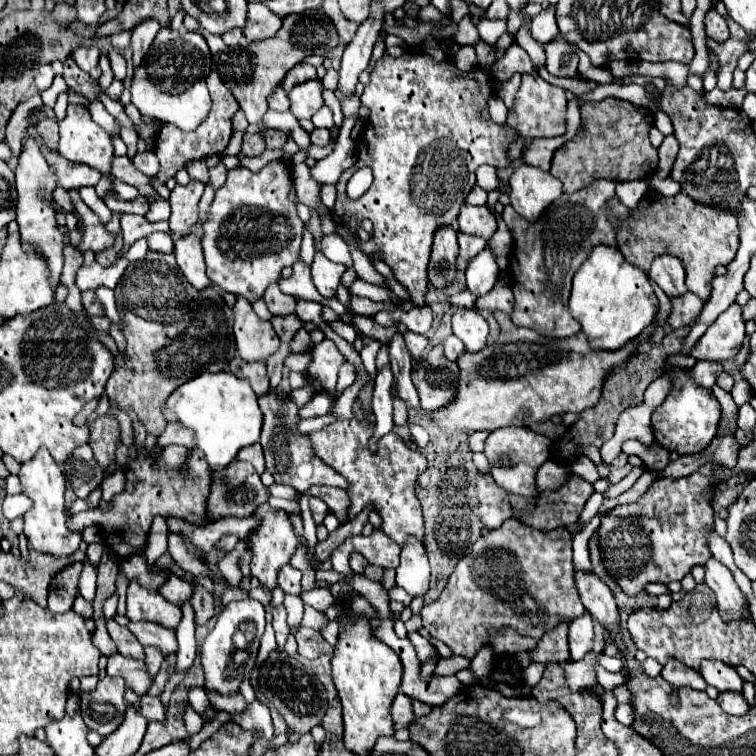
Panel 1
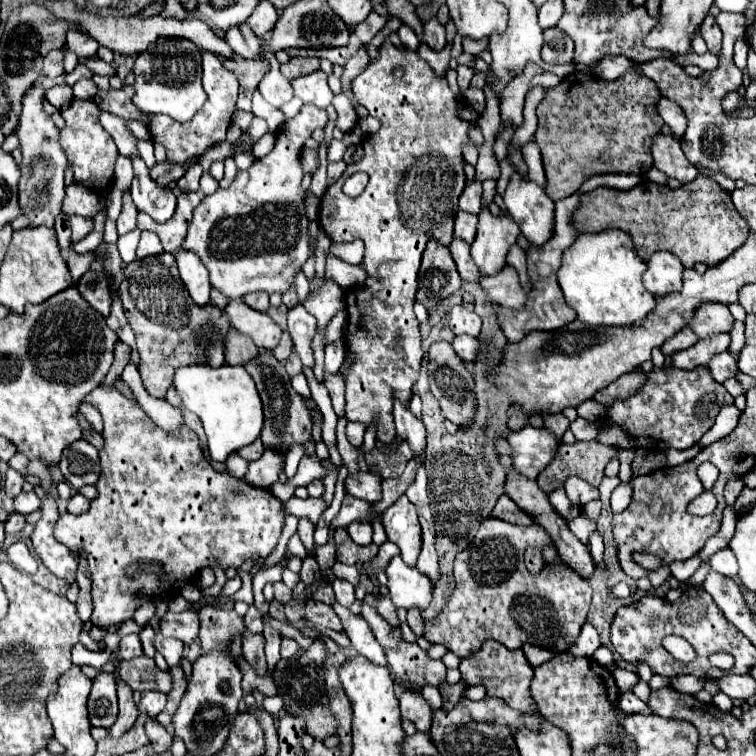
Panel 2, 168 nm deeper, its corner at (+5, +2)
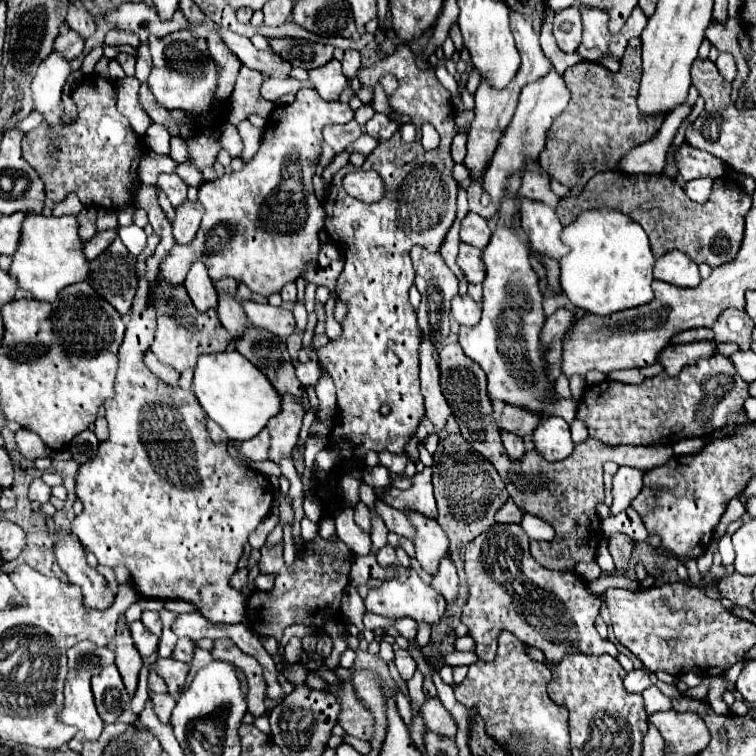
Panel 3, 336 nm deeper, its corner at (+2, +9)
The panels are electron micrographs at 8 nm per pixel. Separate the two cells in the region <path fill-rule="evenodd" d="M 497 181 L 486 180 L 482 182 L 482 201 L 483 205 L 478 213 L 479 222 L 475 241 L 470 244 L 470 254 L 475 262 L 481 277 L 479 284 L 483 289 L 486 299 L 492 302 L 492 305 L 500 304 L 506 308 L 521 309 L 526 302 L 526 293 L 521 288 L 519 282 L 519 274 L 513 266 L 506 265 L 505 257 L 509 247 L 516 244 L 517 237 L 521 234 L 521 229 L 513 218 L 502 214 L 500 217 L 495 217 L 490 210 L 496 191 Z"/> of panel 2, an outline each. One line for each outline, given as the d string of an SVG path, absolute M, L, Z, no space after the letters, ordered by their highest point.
M497 181L482 182L483 205L478 213L479 222L475 241L470 244L470 254L481 277L497 274L506 266L505 257L509 247L516 244L521 229L513 218L502 214L495 217L490 210L496 191Z
M506 265L497 274L480 277L479 284L492 305L521 309L526 302L526 293L521 288L519 274L513 266Z

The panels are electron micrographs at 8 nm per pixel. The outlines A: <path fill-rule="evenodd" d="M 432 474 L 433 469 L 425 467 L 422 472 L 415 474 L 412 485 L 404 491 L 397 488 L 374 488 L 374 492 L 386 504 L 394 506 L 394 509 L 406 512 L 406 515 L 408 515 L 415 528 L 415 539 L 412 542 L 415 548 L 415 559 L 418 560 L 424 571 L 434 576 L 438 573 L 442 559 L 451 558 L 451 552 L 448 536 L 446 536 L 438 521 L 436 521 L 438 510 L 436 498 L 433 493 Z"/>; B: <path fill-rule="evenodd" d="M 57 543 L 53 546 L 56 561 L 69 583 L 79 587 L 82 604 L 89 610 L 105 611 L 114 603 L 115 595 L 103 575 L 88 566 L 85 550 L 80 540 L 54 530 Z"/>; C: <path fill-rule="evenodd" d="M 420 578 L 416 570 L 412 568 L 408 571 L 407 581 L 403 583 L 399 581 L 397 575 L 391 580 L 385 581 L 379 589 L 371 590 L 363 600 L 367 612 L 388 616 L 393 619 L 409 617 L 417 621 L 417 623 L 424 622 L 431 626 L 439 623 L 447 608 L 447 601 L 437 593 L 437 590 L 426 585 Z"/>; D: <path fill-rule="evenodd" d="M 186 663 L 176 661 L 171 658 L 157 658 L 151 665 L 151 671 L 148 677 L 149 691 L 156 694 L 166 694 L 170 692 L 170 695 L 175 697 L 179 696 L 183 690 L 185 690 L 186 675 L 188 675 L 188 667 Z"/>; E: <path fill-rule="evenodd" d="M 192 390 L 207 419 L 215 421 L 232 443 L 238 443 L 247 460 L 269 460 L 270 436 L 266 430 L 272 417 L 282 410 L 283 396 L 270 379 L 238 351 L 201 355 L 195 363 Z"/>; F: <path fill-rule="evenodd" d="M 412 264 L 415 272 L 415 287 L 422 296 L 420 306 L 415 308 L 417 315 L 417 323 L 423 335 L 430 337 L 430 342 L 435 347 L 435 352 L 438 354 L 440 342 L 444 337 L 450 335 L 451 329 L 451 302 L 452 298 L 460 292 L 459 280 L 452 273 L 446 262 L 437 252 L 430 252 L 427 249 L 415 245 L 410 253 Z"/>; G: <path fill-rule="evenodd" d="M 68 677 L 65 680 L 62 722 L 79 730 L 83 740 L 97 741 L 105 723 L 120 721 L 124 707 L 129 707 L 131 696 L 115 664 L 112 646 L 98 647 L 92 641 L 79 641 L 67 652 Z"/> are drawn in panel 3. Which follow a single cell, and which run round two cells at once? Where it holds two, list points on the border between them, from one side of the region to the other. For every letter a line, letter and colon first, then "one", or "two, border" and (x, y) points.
A: two, border (405, 511), (417, 511), (435, 519)
B: one
C: one
D: two, border (151, 671), (154, 670), (164, 681), (168, 691)
E: two, border (265, 428), (254, 436), (241, 440), (238, 443)
F: one
G: two, border (114, 664), (108, 664), (90, 679), (90, 687), (96, 710), (105, 722)

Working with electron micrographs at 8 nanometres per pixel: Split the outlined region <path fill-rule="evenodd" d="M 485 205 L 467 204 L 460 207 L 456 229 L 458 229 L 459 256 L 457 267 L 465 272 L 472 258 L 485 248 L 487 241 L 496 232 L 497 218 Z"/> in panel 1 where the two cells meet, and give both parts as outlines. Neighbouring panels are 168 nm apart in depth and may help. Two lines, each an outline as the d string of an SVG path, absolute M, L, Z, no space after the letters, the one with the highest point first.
M465 201L458 213L456 229L460 233L490 241L497 229L494 215L485 205L472 205Z
M458 231L459 256L457 256L457 267L459 267L460 272L466 271L471 259L479 254L486 245L487 240L484 240L484 238L472 237L472 235Z

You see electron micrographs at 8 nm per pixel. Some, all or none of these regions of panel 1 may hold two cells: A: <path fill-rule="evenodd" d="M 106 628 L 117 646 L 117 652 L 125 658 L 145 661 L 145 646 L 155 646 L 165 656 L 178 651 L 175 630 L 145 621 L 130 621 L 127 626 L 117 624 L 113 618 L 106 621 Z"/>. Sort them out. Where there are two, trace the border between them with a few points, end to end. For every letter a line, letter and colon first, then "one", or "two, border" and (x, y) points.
A: two, border (127, 626), (135, 637), (144, 647)

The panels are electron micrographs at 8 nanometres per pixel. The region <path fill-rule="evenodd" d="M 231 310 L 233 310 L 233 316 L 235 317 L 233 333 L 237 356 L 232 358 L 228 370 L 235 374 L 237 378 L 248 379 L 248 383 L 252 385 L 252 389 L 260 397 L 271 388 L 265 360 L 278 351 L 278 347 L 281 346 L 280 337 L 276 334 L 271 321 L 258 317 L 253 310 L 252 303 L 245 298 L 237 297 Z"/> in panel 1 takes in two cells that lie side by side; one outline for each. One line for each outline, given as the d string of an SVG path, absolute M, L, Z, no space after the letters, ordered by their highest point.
M237 297L231 310L235 317L233 333L237 356L248 362L265 361L278 351L281 346L280 337L271 321L256 315L252 303Z
M236 356L232 358L228 370L237 378L248 379L248 383L259 397L271 388L265 361L248 362Z

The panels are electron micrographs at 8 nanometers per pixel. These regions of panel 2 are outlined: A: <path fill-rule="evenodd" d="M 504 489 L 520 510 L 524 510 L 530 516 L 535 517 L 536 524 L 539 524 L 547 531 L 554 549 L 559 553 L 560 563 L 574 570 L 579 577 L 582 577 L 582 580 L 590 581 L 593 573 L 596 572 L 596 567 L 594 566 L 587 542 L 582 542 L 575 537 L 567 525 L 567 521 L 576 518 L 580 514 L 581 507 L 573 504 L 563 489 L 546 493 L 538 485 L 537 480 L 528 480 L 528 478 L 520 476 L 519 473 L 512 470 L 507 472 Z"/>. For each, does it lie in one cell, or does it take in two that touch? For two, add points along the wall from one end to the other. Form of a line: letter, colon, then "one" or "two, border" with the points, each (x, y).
A: two, border (547, 493), (550, 505), (566, 521)

